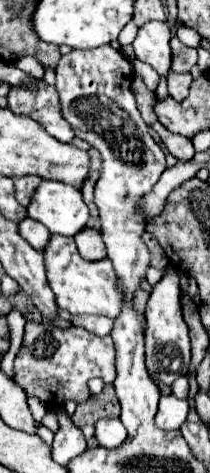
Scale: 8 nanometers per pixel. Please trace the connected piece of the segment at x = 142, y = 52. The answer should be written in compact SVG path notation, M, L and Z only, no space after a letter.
M148 21L138 29L134 39L134 53L140 61L152 65L160 75L170 71L172 51L170 51L172 31L166 21Z

